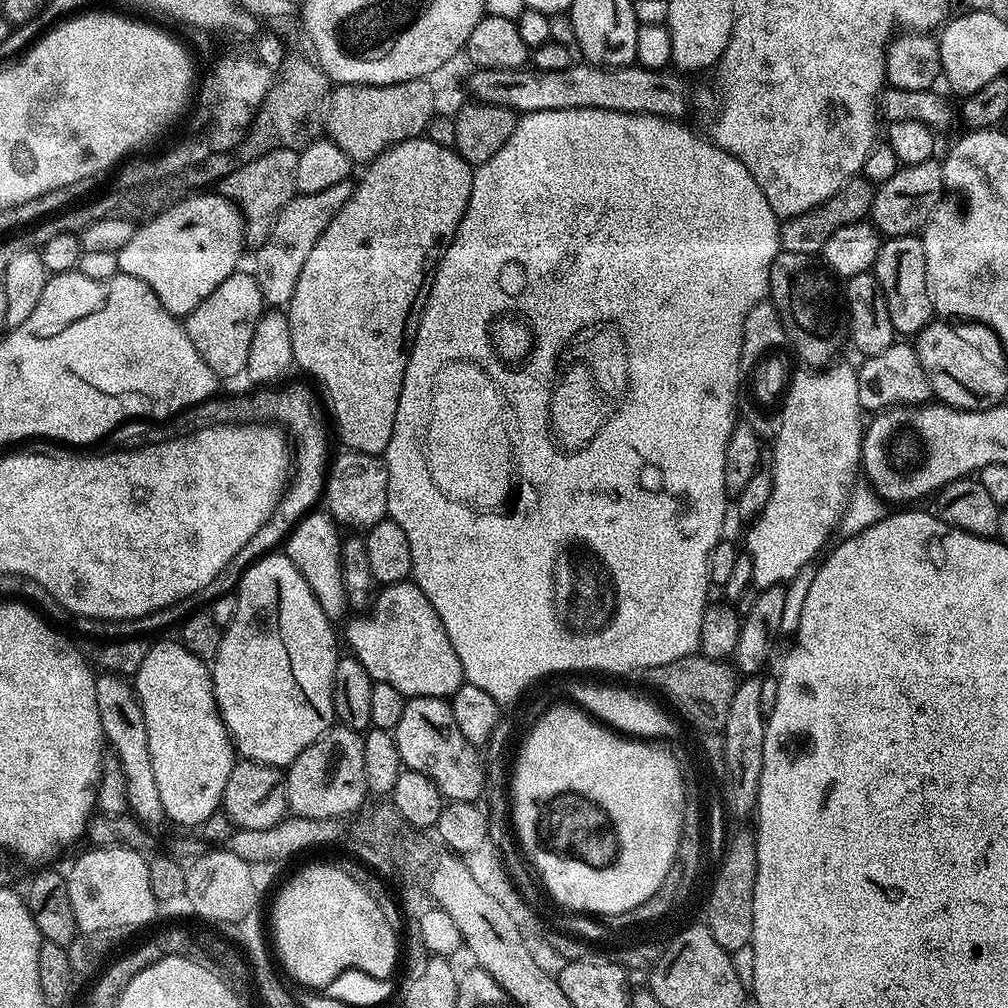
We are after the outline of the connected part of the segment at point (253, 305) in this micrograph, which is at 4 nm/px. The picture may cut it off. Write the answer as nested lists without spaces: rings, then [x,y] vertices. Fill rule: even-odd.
[[[237,270],[214,290],[183,321],[190,342],[194,342],[194,350],[202,354],[202,358],[216,371],[217,377],[241,375],[246,362],[250,358],[250,342],[261,316],[266,311],[264,295],[258,286],[255,275],[251,271]]]

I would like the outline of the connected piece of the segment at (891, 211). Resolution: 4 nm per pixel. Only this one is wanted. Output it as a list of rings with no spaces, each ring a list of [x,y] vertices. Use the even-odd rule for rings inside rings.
[[[933,158],[921,164],[905,164],[894,174],[894,178],[876,188],[870,213],[871,223],[876,225],[877,232],[888,238],[919,233],[944,194],[944,170],[939,159]]]

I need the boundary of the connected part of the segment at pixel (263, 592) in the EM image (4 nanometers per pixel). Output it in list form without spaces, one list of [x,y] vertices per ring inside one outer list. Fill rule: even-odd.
[[[269,554],[261,556],[259,560],[254,561],[241,576],[234,595],[236,597],[234,618],[223,629],[218,652],[210,661],[212,693],[216,699],[216,708],[224,720],[224,725],[228,728],[228,735],[233,749],[243,759],[250,760],[254,764],[268,764],[271,768],[284,770],[287,769],[289,764],[294,762],[294,758],[298,758],[298,754],[302,754],[302,750],[306,750],[306,746],[310,746],[318,737],[326,734],[329,728],[333,727],[336,720],[336,711],[332,701],[332,683],[334,682],[334,670],[336,669],[338,659],[336,636],[332,633],[334,624],[333,621],[328,619],[328,616],[322,610],[322,606],[318,606],[318,598],[314,598],[314,590],[310,590],[306,578],[300,573],[298,566],[294,566],[294,562],[290,562],[287,554]]]

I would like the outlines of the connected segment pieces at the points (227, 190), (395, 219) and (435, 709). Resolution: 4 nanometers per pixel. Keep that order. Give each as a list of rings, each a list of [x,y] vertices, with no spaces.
[[[274,149],[261,157],[248,162],[238,170],[225,171],[220,180],[219,195],[232,201],[240,210],[244,219],[242,237],[249,249],[261,248],[278,218],[278,214],[297,195],[296,171],[298,170],[298,152],[294,149]]]
[[[427,138],[395,144],[365,168],[368,169],[365,170],[364,177],[360,181],[358,179],[355,181],[346,206],[342,206],[342,210],[338,210],[338,214],[330,218],[330,226],[326,226],[318,242],[314,242],[314,250],[310,250],[306,258],[306,266],[302,266],[302,274],[298,274],[298,286],[294,286],[292,301],[286,305],[286,311],[290,322],[290,338],[294,342],[295,367],[301,368],[306,375],[313,376],[317,386],[324,391],[324,396],[332,407],[332,416],[336,419],[336,432],[344,443],[343,447],[367,456],[379,457],[390,442],[390,434],[394,434],[394,418],[398,414],[398,398],[402,394],[402,378],[408,365],[408,351],[412,348],[416,337],[420,315],[426,306],[426,298],[436,277],[436,268],[444,256],[444,251],[452,245],[452,239],[456,237],[456,231],[470,202],[474,168],[460,157],[460,153],[455,148],[438,146],[438,142]]]
[[[413,696],[407,701],[402,710],[402,722],[394,729],[400,763],[405,769],[425,775],[434,784],[448,802],[466,800],[476,802],[481,799],[484,791],[485,769],[480,766],[480,756],[477,745],[466,742],[462,730],[458,730],[458,722],[454,722],[451,703],[439,696]]]

